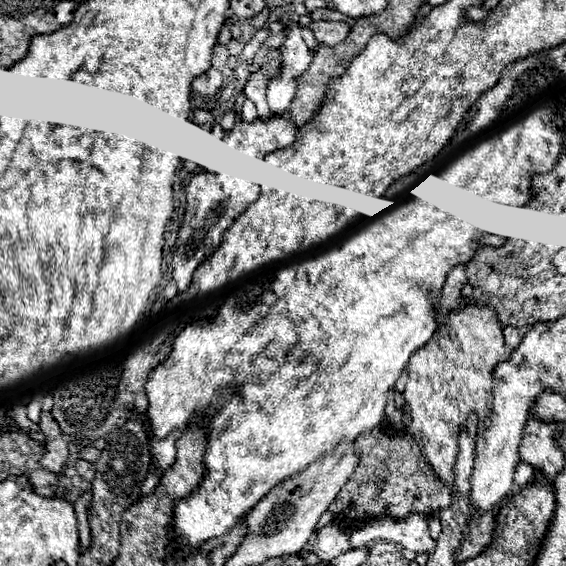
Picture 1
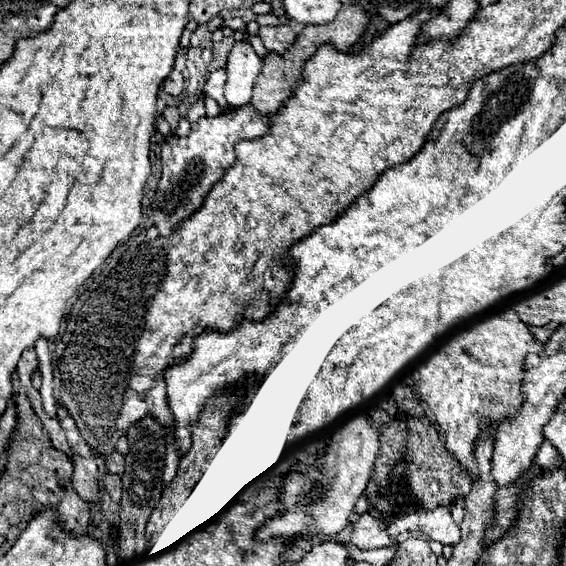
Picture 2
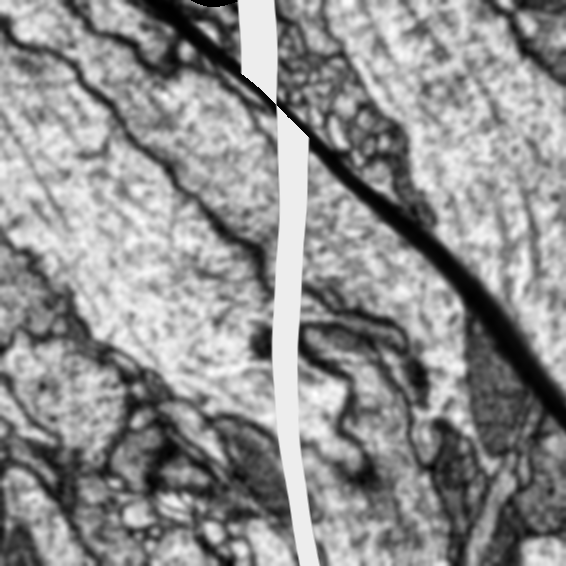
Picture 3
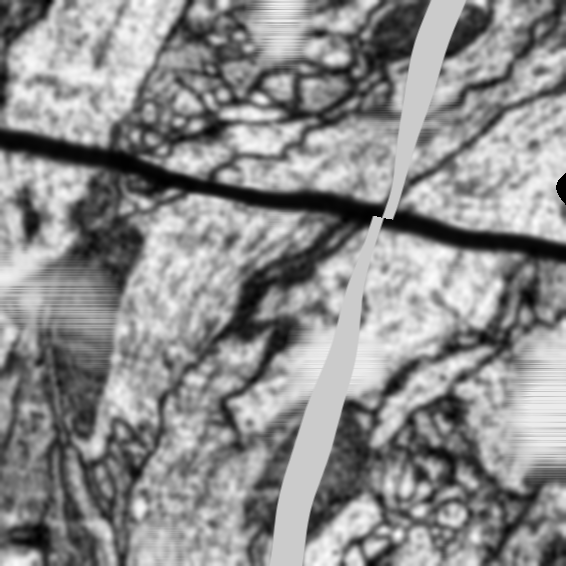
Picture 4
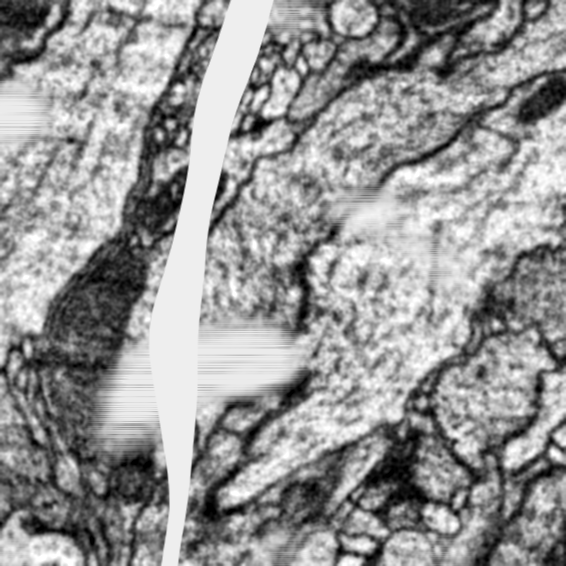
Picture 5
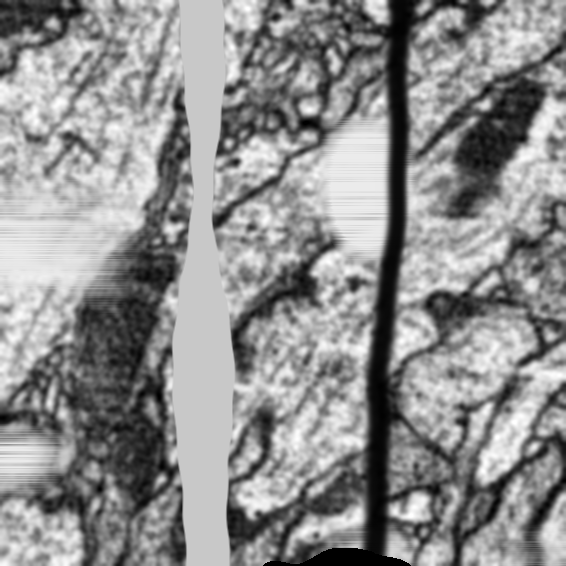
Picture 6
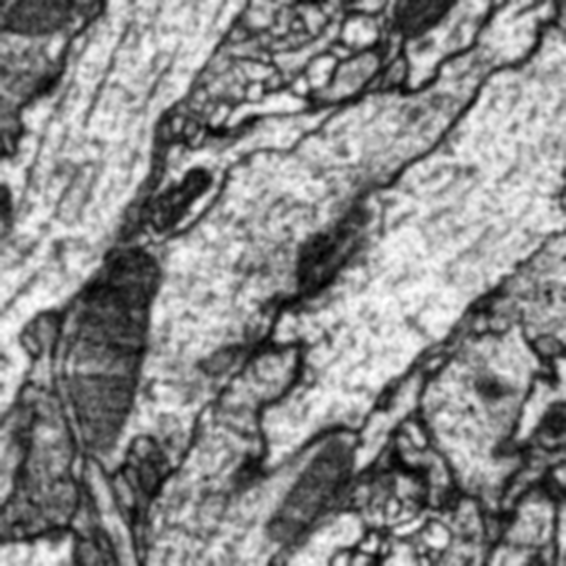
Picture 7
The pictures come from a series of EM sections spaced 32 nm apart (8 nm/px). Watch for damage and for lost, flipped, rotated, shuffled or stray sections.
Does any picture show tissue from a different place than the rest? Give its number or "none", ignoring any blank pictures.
none

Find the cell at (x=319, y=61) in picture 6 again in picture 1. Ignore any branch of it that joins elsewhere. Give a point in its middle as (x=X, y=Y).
(x=272, y=65)

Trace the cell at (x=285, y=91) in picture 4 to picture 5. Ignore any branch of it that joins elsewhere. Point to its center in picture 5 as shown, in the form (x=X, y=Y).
(x=318, y=54)

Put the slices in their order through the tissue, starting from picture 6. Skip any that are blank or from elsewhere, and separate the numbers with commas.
6, 1, 2, 5, 3, 7, 4

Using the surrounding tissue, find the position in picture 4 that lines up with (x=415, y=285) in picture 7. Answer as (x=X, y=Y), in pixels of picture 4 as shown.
(x=435, y=252)

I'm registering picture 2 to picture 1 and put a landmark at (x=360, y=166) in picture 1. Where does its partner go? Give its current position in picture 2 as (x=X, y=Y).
(x=344, y=156)

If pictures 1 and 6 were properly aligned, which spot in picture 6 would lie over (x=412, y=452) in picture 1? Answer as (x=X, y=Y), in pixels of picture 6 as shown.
(x=410, y=439)

